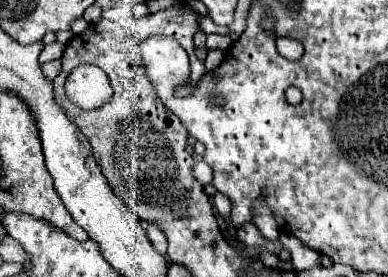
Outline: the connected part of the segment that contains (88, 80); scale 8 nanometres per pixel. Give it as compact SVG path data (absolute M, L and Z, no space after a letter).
M94 65L76 67L66 79L65 92L82 109L98 109L112 97L106 73Z

